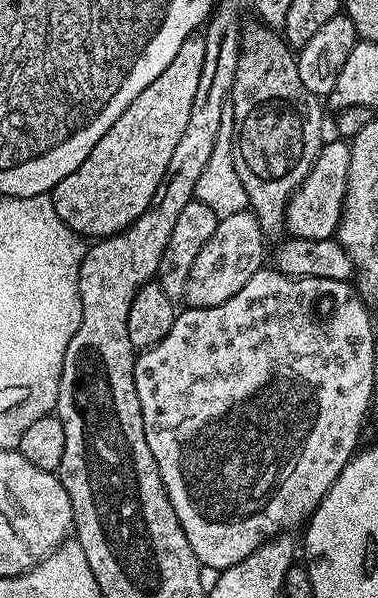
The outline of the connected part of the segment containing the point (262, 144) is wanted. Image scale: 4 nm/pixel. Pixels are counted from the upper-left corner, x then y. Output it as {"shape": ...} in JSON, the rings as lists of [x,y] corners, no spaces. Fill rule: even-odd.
{"shape":[[[246,22],[241,32],[241,56],[235,69],[231,102],[235,113],[233,126],[233,156],[235,173],[247,189],[249,207],[259,221],[261,232],[266,237],[284,236],[285,207],[289,199],[297,192],[297,186],[307,177],[315,165],[317,154],[321,151],[325,131],[325,115],[321,112],[322,100],[303,85],[297,68],[297,56],[288,43],[274,28],[260,22]]]}

